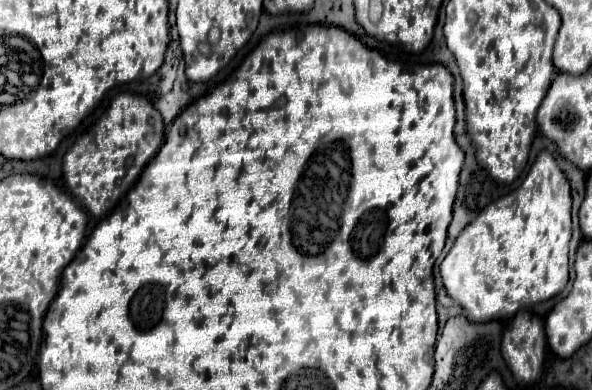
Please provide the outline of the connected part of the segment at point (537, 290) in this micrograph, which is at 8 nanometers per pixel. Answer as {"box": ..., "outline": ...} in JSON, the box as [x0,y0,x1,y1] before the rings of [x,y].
{"box":[440,150,572,322],"outline":[[[542,150],[520,188],[488,204],[460,232],[460,238],[456,238],[448,256],[440,264],[446,290],[454,302],[464,308],[468,320],[488,322],[494,318],[512,318],[518,310],[544,302],[564,290],[568,282],[568,242],[572,238],[570,210],[570,182],[560,170],[554,154],[550,150]]]}

